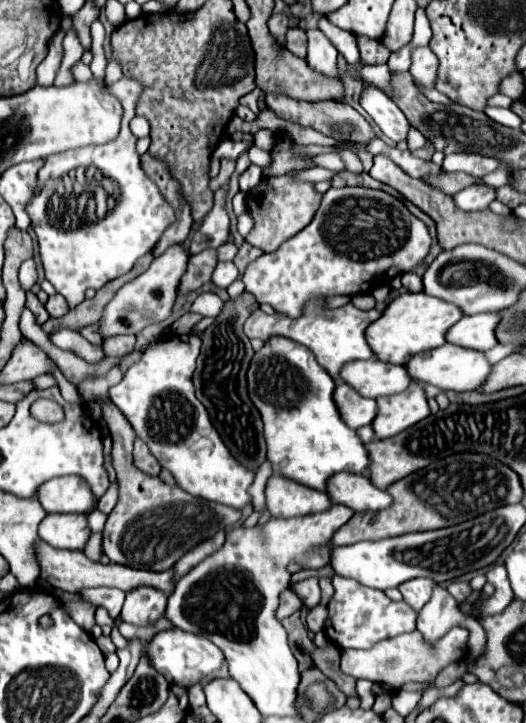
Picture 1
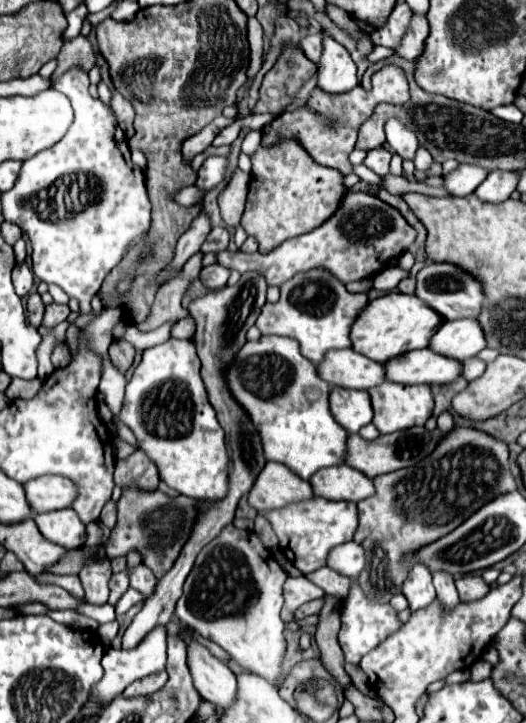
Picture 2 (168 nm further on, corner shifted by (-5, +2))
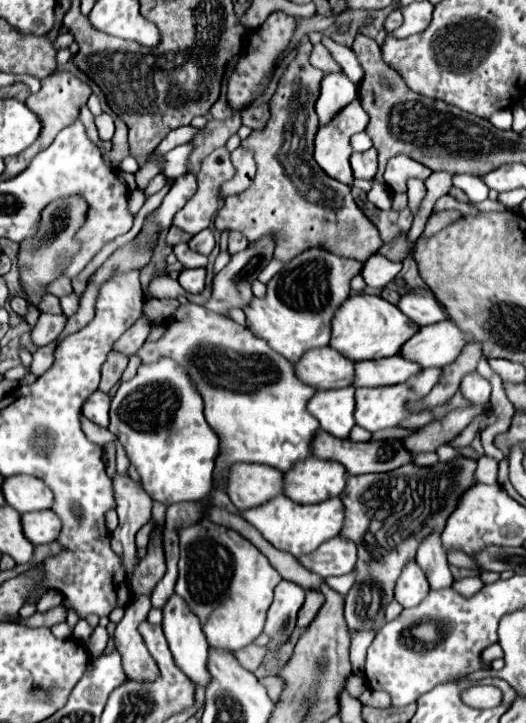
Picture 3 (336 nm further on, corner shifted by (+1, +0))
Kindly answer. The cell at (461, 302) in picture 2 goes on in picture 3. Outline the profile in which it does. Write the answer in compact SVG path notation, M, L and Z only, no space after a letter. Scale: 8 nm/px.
M408 289L398 301L398 307L418 327L448 319L444 307L438 303L438 299L428 289Z

